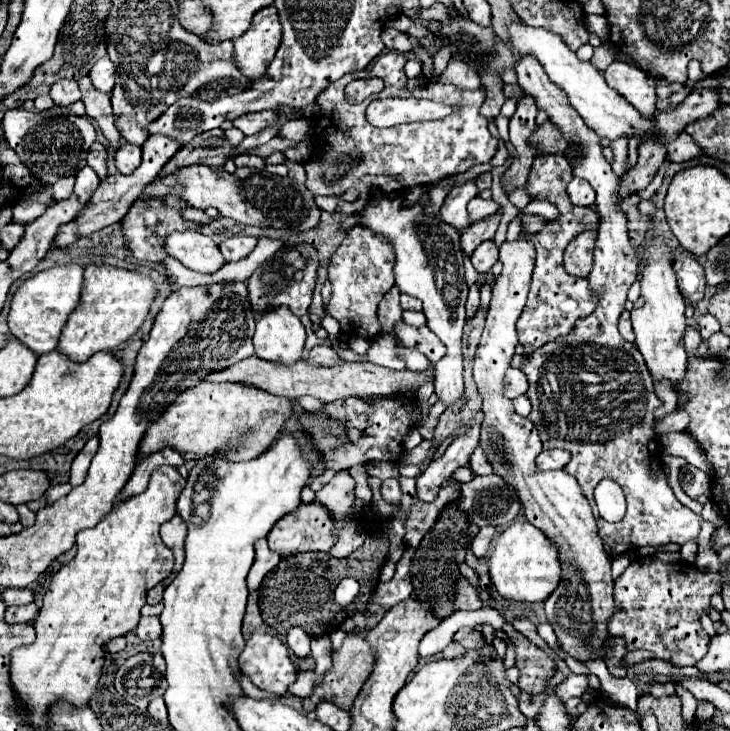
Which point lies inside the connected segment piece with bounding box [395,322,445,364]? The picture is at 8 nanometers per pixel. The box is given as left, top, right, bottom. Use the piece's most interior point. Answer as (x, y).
(420, 338)

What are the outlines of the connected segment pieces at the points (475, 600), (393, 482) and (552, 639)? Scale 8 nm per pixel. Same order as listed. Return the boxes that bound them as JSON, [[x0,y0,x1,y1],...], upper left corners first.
[[453,576,481,610],[381,478,401,504],[537,623,559,654]]

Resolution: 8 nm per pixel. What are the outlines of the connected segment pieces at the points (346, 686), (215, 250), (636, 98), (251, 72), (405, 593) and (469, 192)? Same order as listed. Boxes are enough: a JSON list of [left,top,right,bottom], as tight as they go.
[[304,634,373,711],[165,230,227,274],[605,54,657,118],[233,6,281,80],[371,558,413,608],[441,182,479,230]]

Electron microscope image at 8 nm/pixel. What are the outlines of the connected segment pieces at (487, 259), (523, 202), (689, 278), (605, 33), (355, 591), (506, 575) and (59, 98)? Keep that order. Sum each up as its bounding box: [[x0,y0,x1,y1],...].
[[471,240,499,272],[507,186,531,210],[671,252,705,304],[585,14,609,42],[334,580,360,604],[489,522,561,602],[49,80,81,106]]

